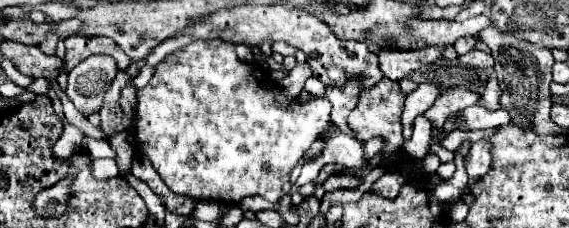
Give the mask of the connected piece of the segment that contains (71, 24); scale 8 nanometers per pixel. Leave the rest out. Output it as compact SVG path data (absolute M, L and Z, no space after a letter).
M77 19L61 21L61 23L57 23L55 27L57 27L57 31L59 31L59 39L65 39L65 37L77 33L77 29L79 29L79 21L77 21Z

